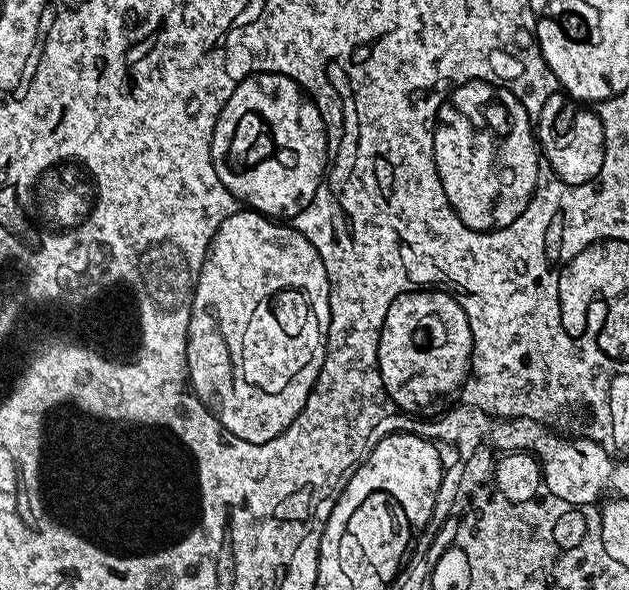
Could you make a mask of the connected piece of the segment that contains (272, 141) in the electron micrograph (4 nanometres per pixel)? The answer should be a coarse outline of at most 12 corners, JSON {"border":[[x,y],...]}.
{"border":[[293,81],[236,86],[211,163],[288,220],[318,193],[327,127]]}

